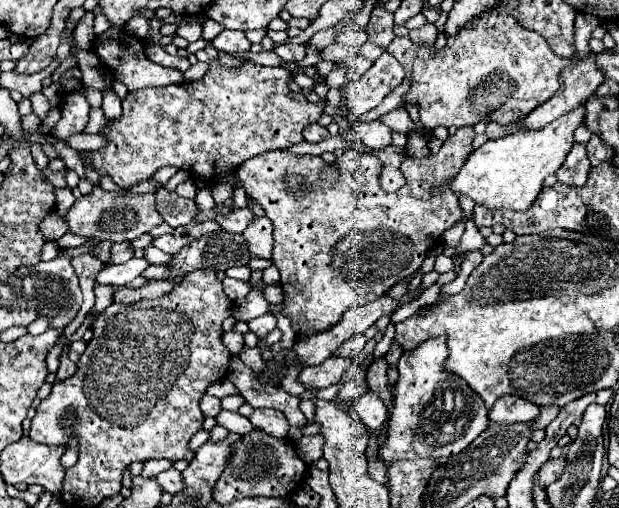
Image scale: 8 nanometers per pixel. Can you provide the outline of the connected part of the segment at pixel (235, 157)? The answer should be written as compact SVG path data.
M239 58L241 66L223 68L221 60L209 60L209 70L201 80L173 84L165 88L143 88L129 92L123 100L123 114L111 126L105 126L103 134L109 138L109 144L101 150L87 152L95 170L99 174L107 172L115 184L121 188L135 186L143 180L149 180L159 168L175 166L177 170L187 172L195 182L205 182L213 186L215 180L221 180L227 174L233 174L239 164L245 160L259 156L269 150L289 150L291 146L303 142L303 128L321 118L327 100L319 100L317 104L299 102L291 98L289 82L293 74L287 68L269 68L255 64L249 58Z

